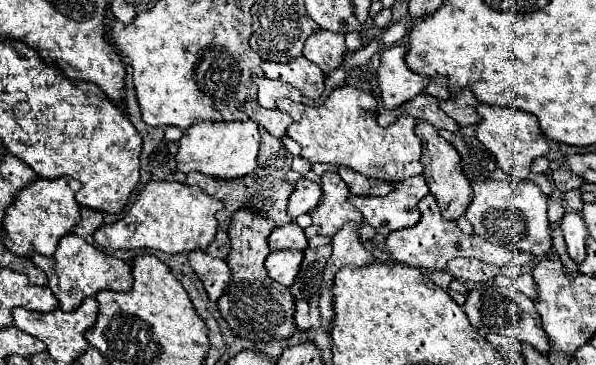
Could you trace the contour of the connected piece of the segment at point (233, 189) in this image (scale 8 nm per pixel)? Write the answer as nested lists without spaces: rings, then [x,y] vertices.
[[[257,167],[253,173],[239,177],[239,179],[219,179],[219,177],[211,177],[205,173],[187,173],[187,185],[199,185],[205,193],[217,197],[223,203],[223,209],[217,213],[217,221],[219,227],[223,231],[229,229],[231,223],[231,215],[241,209],[241,207],[255,207],[257,211],[263,211],[265,217],[273,219],[277,225],[285,225],[289,223],[289,215],[287,215],[287,199],[293,191],[293,185],[299,181],[299,173],[295,171],[287,171],[287,173],[279,173],[279,171],[269,171],[263,167]]]

